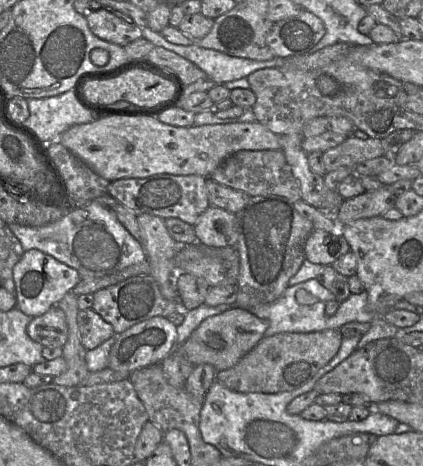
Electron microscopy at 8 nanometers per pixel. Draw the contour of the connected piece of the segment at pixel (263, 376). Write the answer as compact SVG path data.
M339 329L319 332L284 332L264 337L237 364L218 371L215 381L240 393L279 393L295 390L309 380L338 353L343 340Z

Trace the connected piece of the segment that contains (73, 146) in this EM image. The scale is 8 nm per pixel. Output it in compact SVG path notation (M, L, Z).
M113 115L94 119L90 123L70 127L57 140L95 173L110 182L124 178L147 178L157 174L209 177L225 159L239 151L281 149L280 135L258 121L176 127L151 116Z

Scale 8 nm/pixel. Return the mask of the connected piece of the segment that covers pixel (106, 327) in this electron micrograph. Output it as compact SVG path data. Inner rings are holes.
M92 308L79 311L77 324L81 344L86 350L98 347L114 335L113 326Z

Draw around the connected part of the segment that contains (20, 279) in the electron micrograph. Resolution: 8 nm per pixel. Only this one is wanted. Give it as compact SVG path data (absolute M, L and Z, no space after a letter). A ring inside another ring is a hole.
M37 249L25 251L13 268L16 307L25 315L35 318L58 305L81 280L79 273L70 266Z

